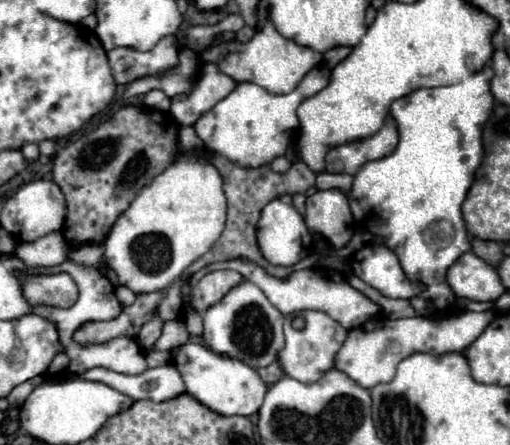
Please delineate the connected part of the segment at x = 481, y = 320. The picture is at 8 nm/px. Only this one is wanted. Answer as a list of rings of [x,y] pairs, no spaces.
[[[492,310],[486,312],[462,312],[444,320],[430,320],[430,318],[376,318],[368,320],[358,328],[348,330],[348,336],[342,344],[342,348],[336,352],[334,368],[350,376],[358,386],[370,390],[374,384],[390,382],[394,378],[394,368],[404,360],[406,356],[414,352],[430,352],[430,354],[442,354],[442,352],[464,352],[490,324],[494,318]]]

